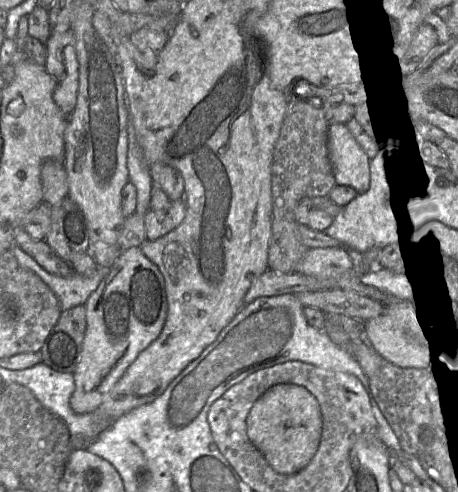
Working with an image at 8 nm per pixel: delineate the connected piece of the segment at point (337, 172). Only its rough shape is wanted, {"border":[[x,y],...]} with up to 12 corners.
{"border":[[345,124],[329,128],[337,185],[369,190],[371,159]]}

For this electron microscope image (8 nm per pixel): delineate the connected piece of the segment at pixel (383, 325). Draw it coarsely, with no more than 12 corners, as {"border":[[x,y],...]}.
{"border":[[411,305],[364,322],[374,350],[397,367],[435,364],[432,335]]}

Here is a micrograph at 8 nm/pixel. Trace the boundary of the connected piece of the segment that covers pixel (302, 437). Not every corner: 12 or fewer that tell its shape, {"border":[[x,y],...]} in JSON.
{"border":[[276,384],[252,406],[247,435],[277,473],[309,464],[319,403]]}

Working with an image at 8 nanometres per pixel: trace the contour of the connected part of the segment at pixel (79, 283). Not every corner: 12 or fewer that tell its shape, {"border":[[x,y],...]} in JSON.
{"border":[[20,247],[11,251],[55,293],[62,311],[86,305],[110,271],[91,276],[47,272]]}

